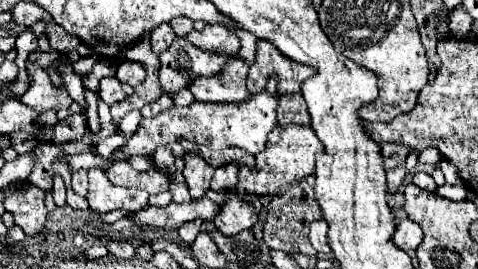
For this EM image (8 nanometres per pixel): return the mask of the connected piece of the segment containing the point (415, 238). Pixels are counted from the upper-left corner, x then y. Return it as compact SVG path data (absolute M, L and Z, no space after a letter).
M403 219L403 221L397 225L395 235L393 235L391 241L393 241L399 249L403 249L403 251L413 251L413 249L419 247L421 239L423 239L421 227L419 227L415 221L411 221L411 219Z

